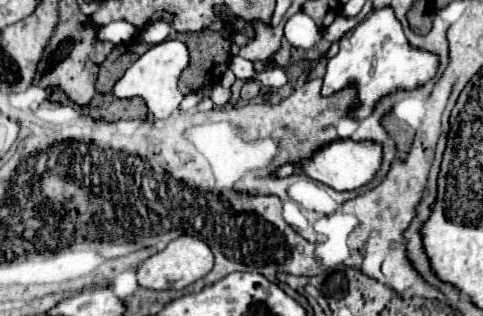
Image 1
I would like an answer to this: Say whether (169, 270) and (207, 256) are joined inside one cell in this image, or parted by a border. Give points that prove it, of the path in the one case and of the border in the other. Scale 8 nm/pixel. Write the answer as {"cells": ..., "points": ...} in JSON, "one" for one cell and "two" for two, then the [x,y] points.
{"cells":"one","points":[[189,268]]}

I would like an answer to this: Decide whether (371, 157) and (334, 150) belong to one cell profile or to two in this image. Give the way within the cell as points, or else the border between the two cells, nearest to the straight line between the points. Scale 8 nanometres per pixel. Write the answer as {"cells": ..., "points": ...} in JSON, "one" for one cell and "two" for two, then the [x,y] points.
{"cells":"one","points":[[353,161]]}

